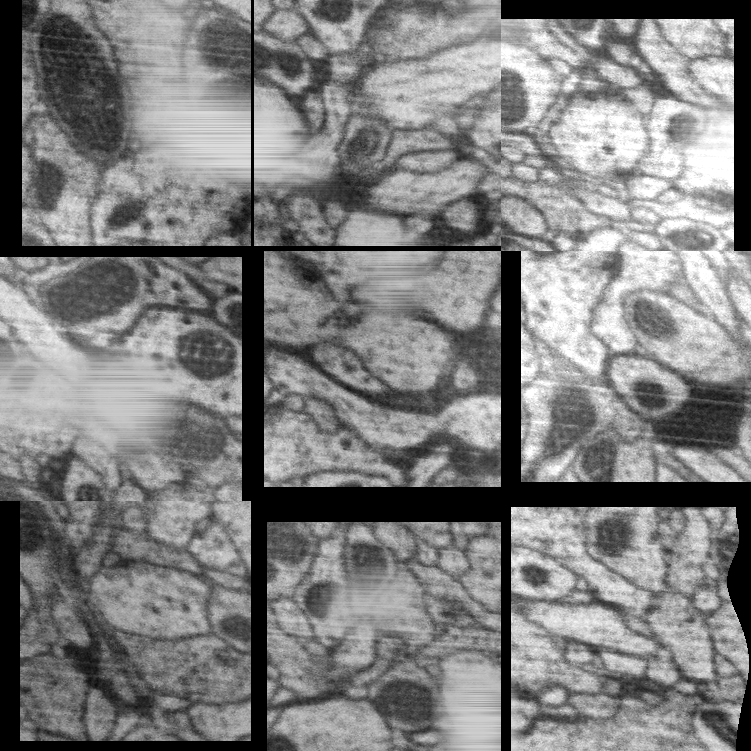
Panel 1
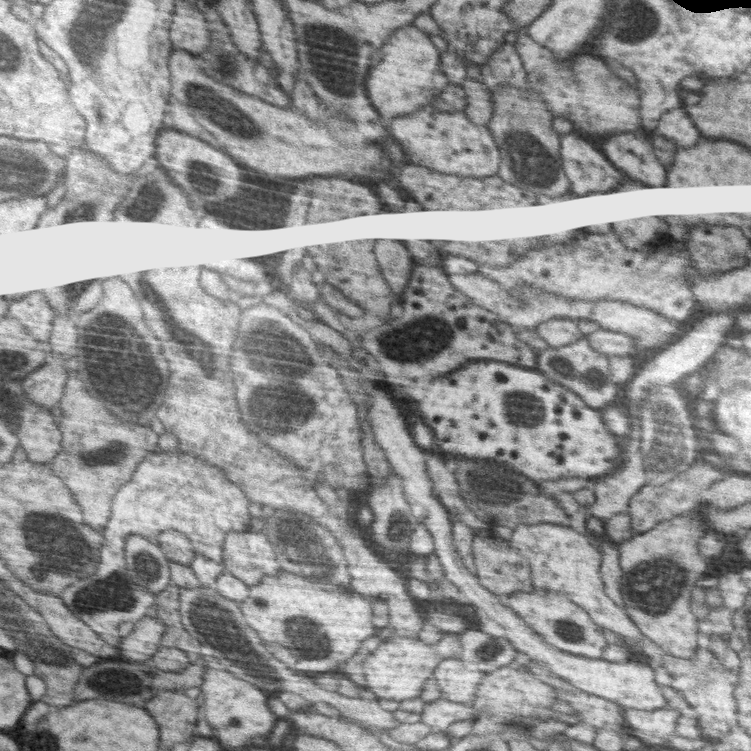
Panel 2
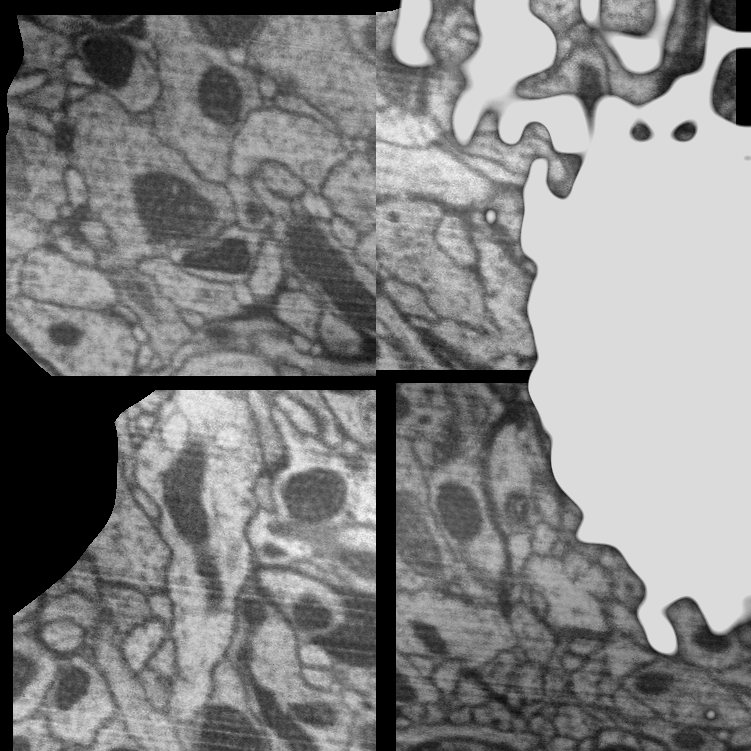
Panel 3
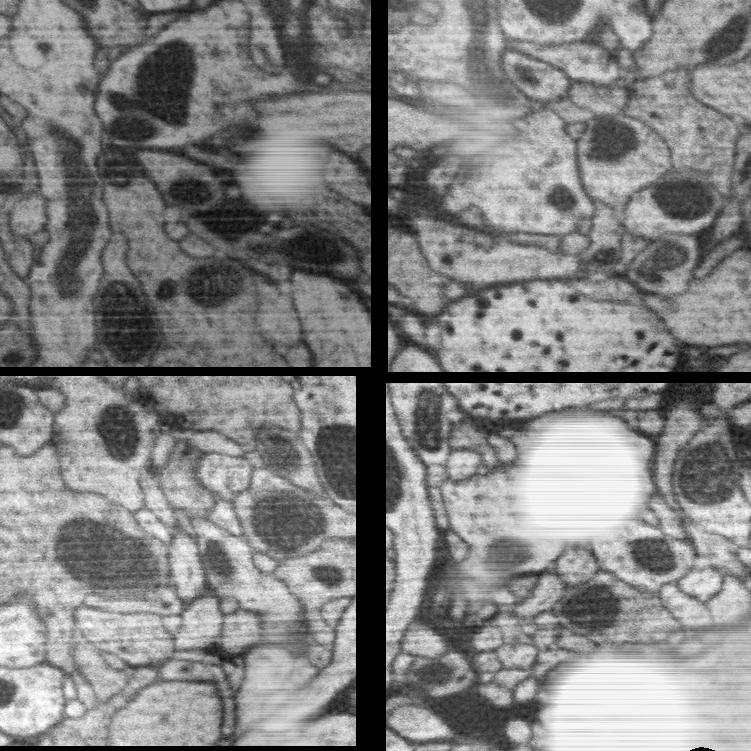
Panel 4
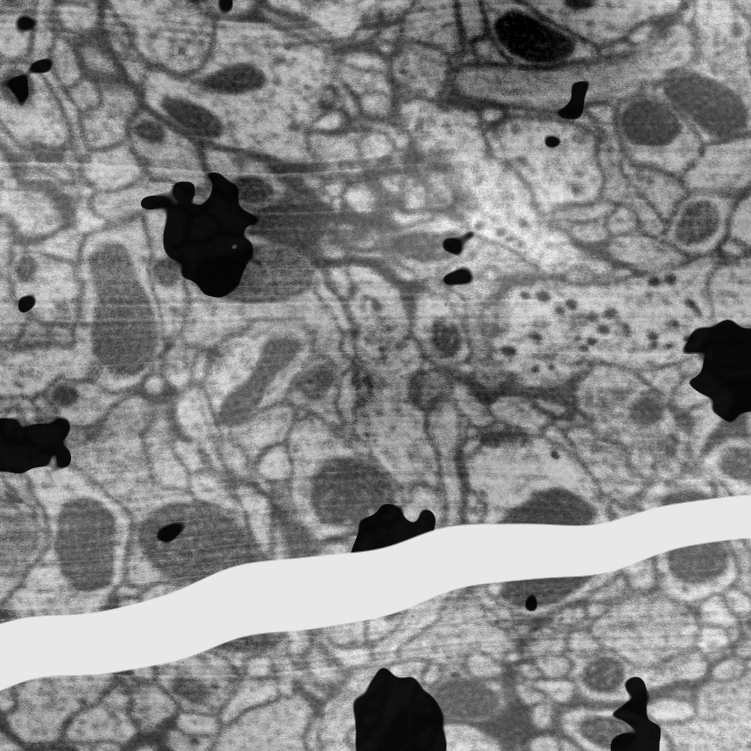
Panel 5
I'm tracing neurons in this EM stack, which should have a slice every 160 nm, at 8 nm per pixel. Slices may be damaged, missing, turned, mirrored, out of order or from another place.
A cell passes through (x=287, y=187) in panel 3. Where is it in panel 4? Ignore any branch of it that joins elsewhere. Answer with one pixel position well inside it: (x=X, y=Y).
(x=179, y=481)

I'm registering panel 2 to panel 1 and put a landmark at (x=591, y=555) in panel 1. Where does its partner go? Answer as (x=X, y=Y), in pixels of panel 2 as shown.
(x=618, y=617)

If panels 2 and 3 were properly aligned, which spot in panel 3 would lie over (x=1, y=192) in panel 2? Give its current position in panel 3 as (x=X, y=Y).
(x=102, y=642)

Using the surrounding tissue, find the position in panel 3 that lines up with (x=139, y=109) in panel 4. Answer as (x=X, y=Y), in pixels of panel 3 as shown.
(x=281, y=529)

